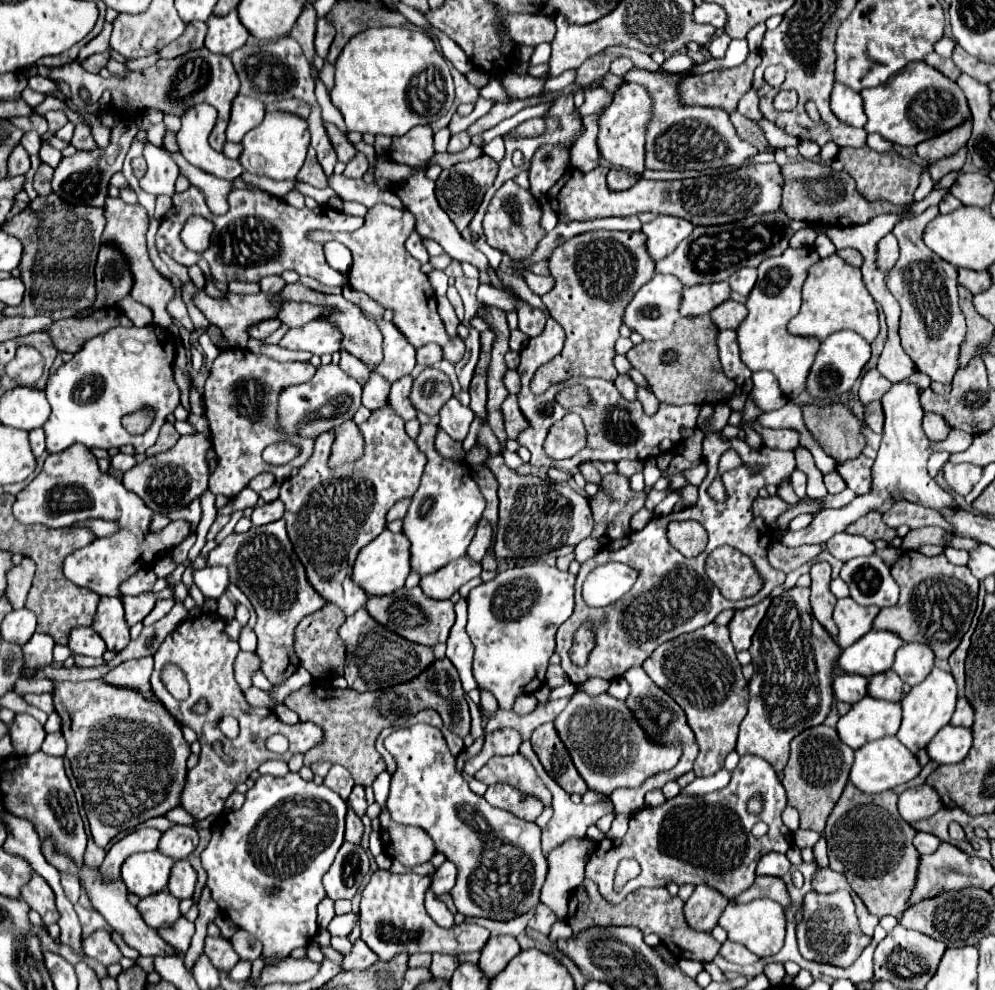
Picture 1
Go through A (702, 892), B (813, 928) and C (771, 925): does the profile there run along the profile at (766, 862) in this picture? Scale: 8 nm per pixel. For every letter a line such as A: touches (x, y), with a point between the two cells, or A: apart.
A: apart
B: apart
C: apart

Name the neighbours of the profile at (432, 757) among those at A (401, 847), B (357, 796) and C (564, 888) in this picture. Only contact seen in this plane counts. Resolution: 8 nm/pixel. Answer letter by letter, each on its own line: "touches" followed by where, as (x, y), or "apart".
A: touches (412, 825)
B: apart
C: touches (544, 880)

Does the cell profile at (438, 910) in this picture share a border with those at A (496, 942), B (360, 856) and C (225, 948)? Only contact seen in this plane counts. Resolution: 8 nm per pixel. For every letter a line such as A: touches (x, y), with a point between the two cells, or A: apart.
A: apart
B: apart
C: apart

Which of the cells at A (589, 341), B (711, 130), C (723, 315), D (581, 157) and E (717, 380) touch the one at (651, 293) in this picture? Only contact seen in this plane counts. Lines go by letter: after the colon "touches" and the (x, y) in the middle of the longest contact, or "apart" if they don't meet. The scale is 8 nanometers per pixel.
A: touches (634, 296)
B: apart
C: apart
D: apart
E: touches (667, 337)

